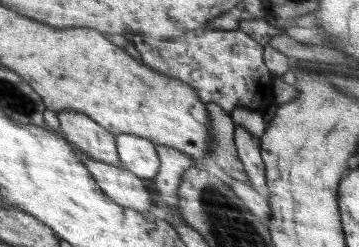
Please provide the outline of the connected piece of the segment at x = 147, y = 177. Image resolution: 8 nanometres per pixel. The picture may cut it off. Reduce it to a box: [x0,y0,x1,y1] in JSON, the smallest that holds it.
[116,134,160,184]

